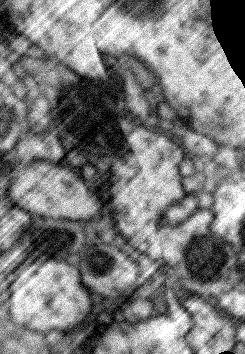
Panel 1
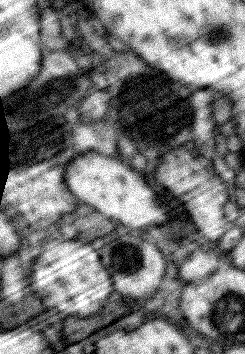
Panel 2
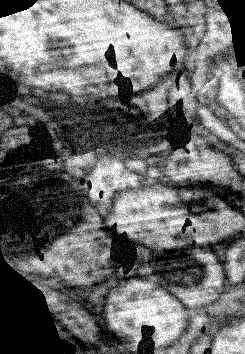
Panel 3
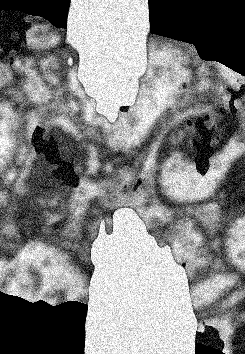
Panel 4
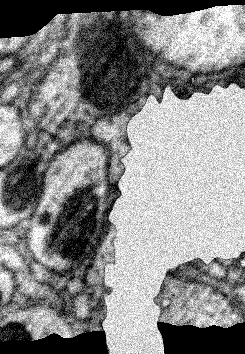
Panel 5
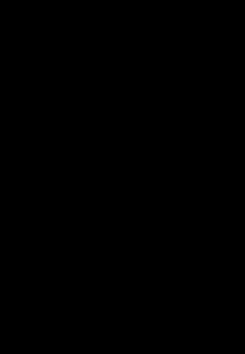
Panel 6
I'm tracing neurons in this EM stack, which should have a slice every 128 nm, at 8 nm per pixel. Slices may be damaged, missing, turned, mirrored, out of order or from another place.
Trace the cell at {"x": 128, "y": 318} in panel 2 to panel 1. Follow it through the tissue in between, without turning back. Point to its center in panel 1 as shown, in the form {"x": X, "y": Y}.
{"x": 140, "y": 310}

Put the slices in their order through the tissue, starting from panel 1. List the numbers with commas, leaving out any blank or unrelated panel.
1, 2, 3, 5, 4

